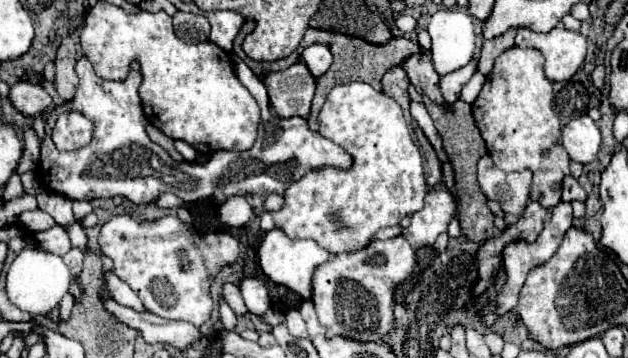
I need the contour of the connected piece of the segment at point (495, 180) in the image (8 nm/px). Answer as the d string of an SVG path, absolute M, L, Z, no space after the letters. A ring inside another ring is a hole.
M489 156L479 160L479 186L483 194L491 200L497 200L503 210L503 220L507 226L513 226L521 216L529 200L531 190L531 172L513 172L507 174L499 170Z

